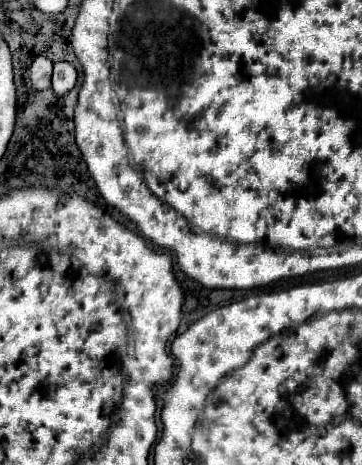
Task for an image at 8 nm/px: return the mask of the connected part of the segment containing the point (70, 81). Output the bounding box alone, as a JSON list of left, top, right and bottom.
[52,62,78,94]

